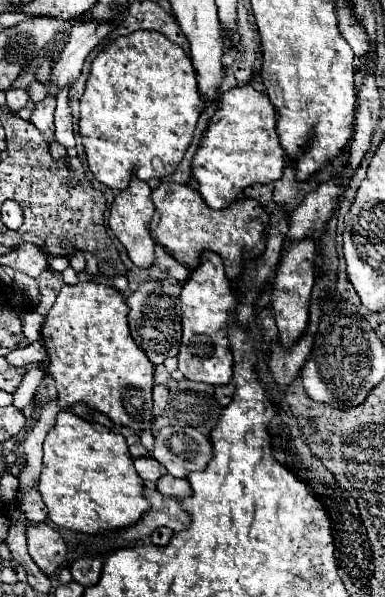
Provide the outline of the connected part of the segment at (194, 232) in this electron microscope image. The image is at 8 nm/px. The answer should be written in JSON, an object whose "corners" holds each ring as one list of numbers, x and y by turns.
{"corners":[[162,181,152,191,152,201,156,205,156,217,152,225,154,241,166,247,168,253,188,269,194,269,194,265,198,267,202,251,214,251,224,261,226,277,234,279,240,275,244,259,258,257,266,247,268,213,256,199,236,199,228,207,216,211,204,203,194,187]]}

